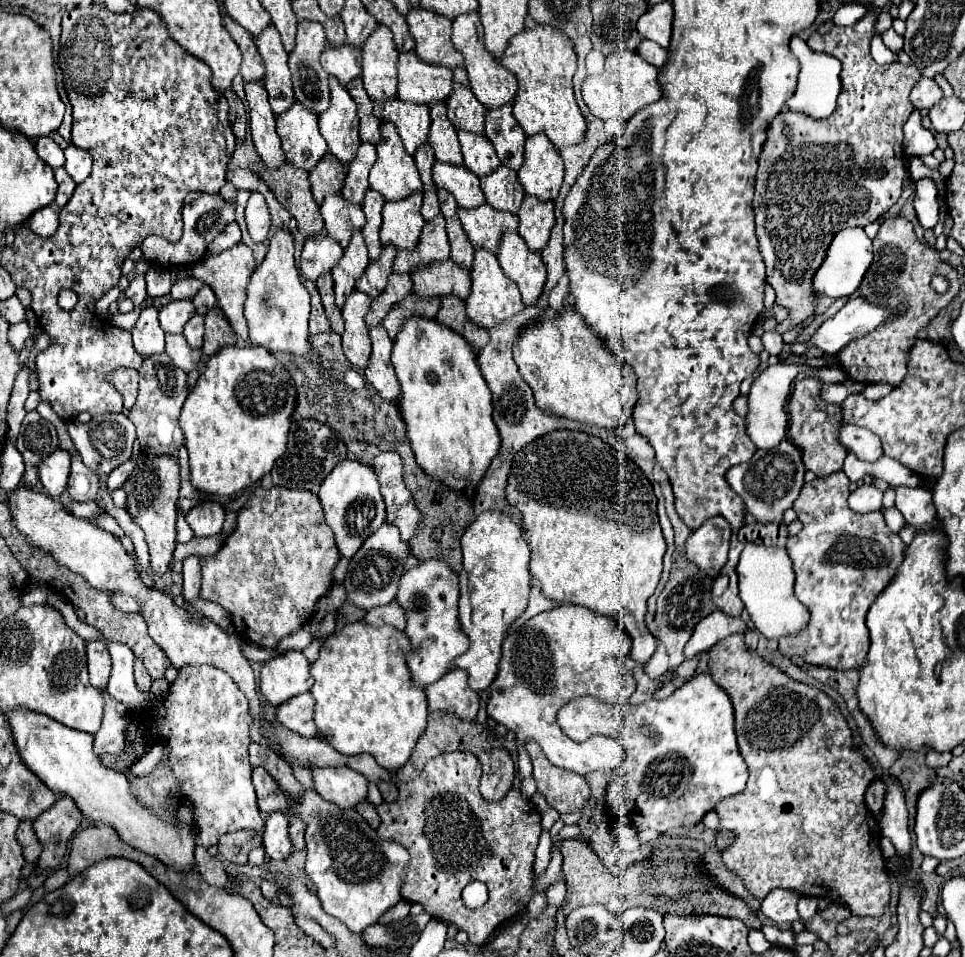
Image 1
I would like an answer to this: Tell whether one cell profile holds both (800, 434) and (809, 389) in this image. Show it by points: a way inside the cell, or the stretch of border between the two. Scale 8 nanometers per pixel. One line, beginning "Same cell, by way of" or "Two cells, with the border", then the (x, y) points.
Same cell, by way of (798, 434), (798, 424), (802, 418)

